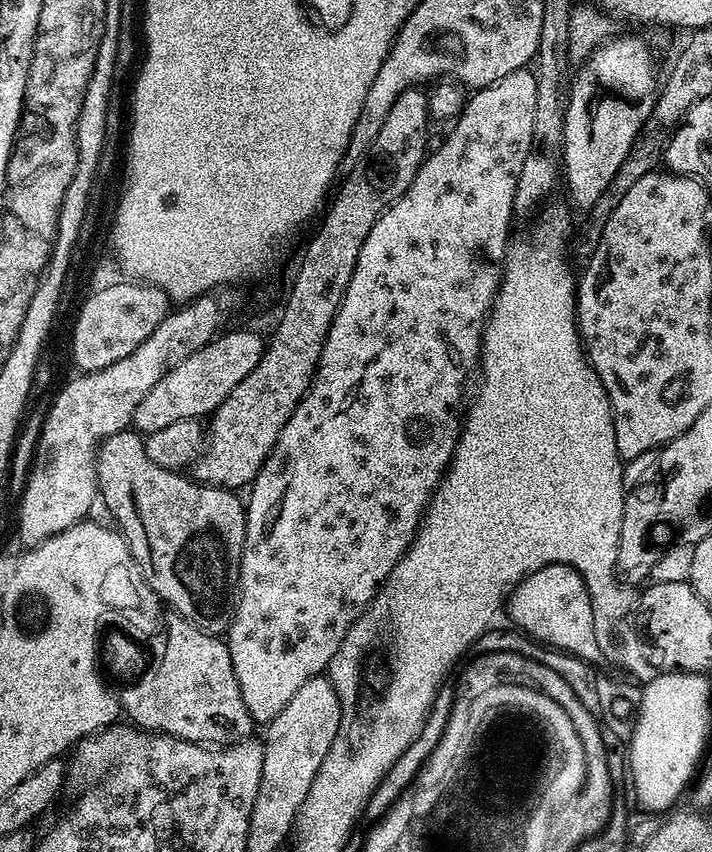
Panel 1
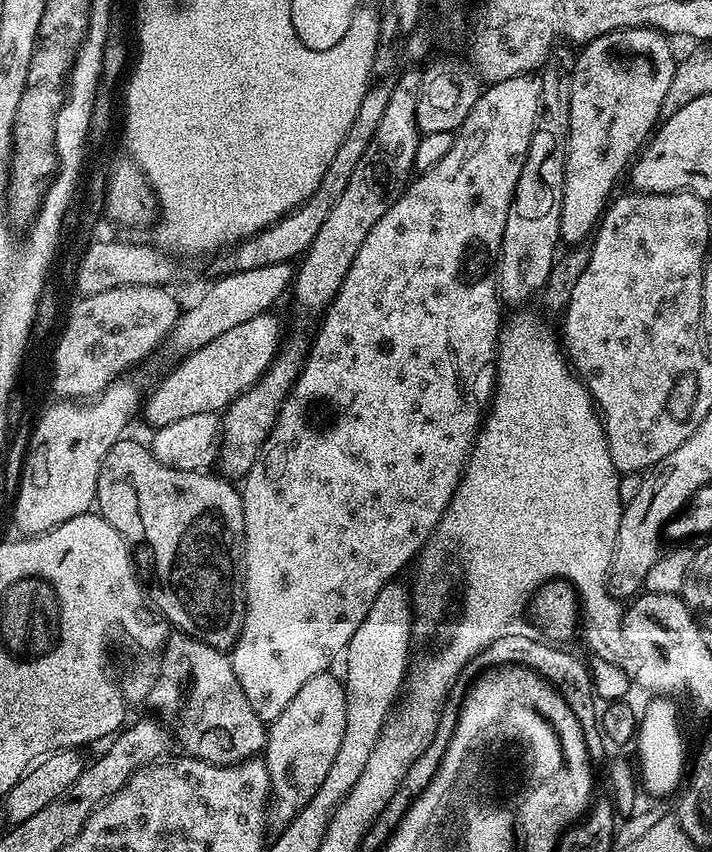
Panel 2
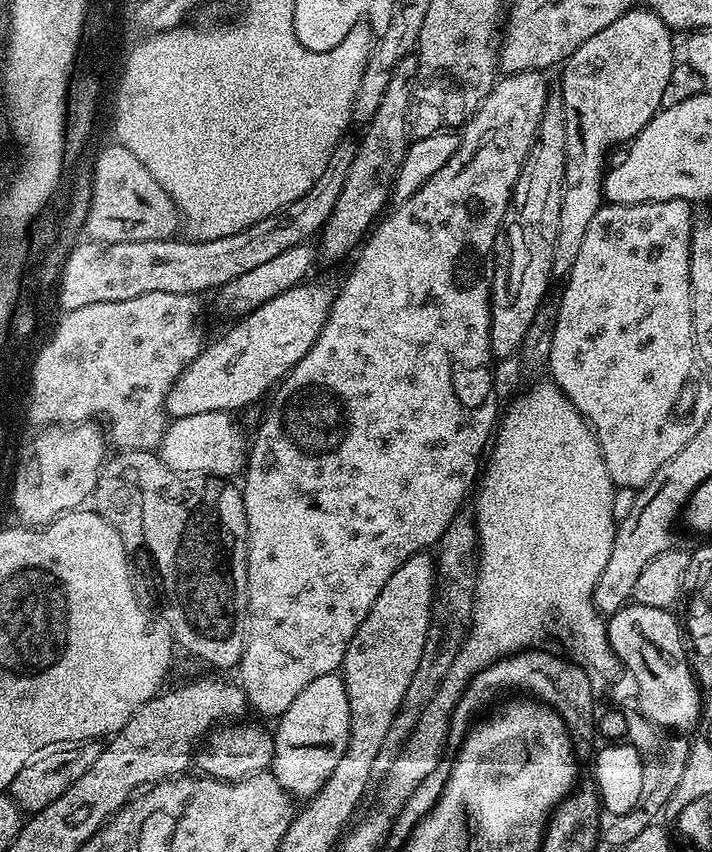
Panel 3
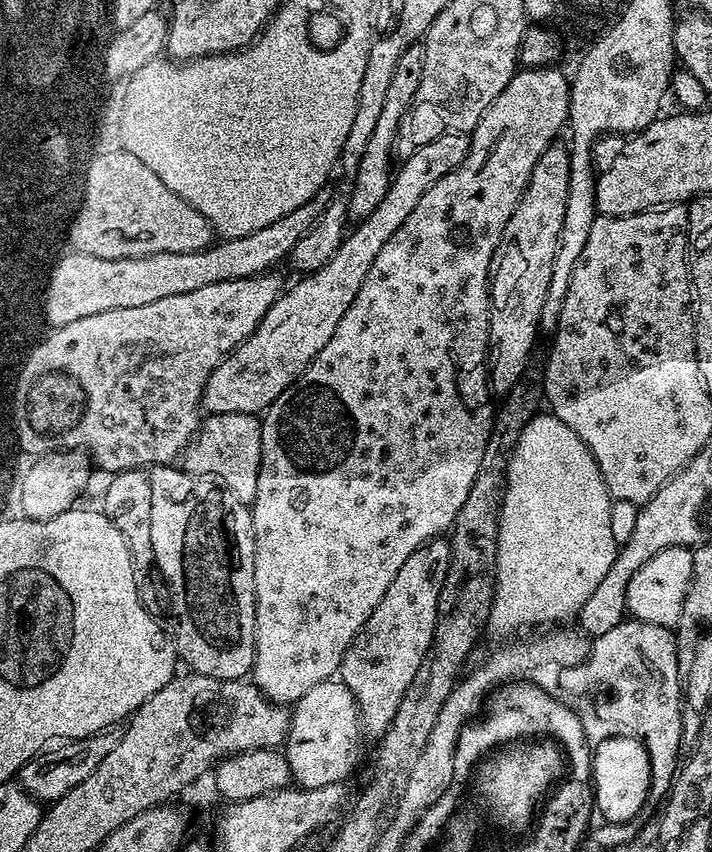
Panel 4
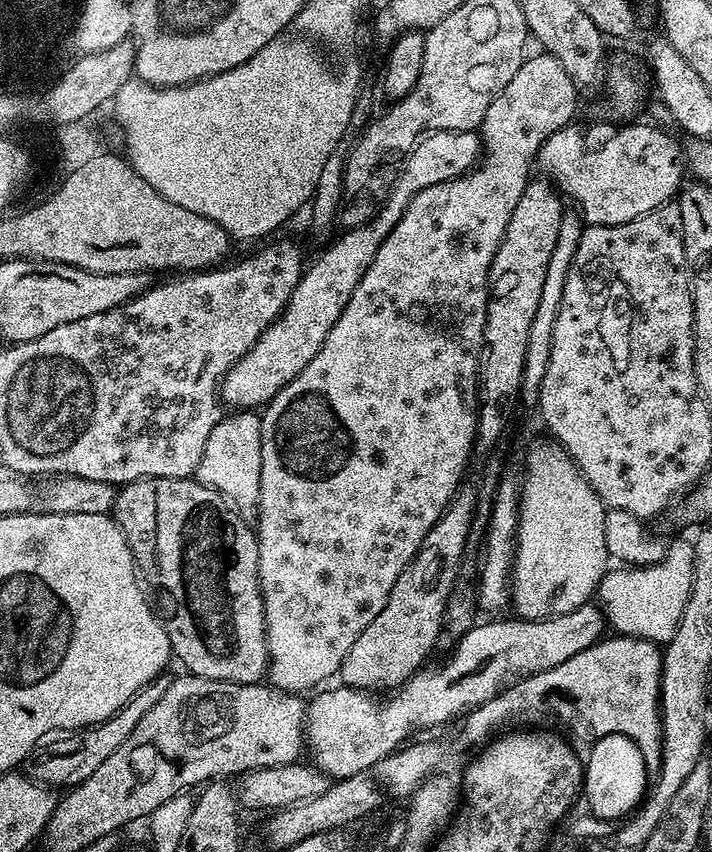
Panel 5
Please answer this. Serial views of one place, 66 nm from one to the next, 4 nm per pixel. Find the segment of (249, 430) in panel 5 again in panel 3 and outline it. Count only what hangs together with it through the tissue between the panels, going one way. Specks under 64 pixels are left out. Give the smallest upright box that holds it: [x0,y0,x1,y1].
[160,410,250,477]

